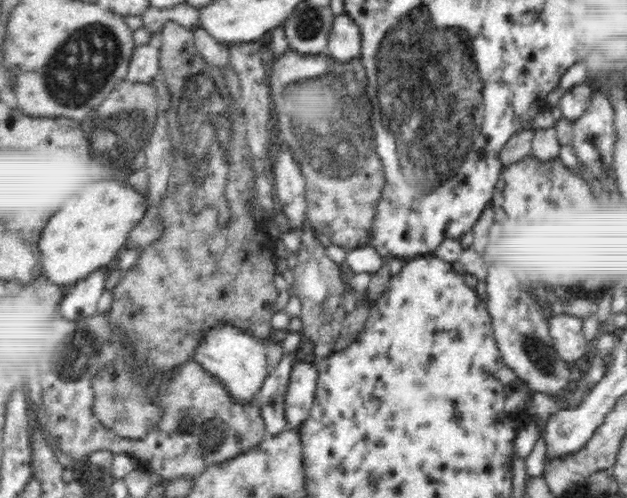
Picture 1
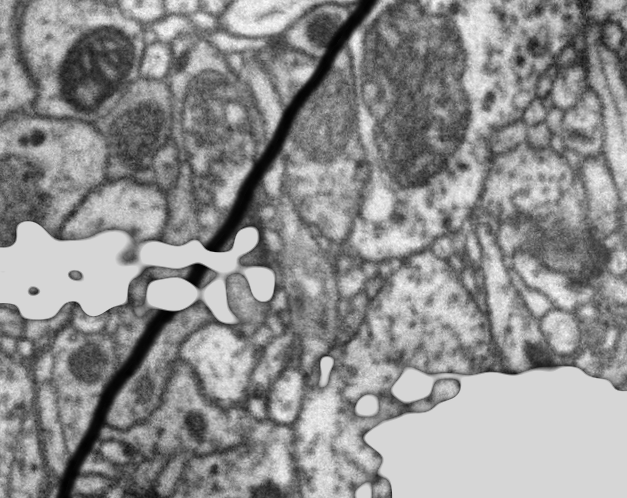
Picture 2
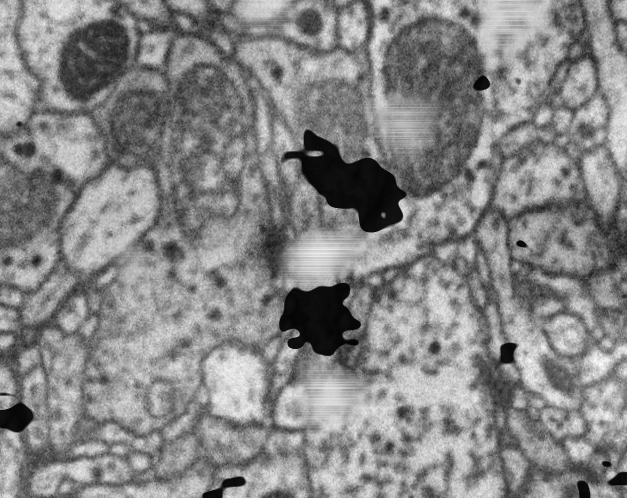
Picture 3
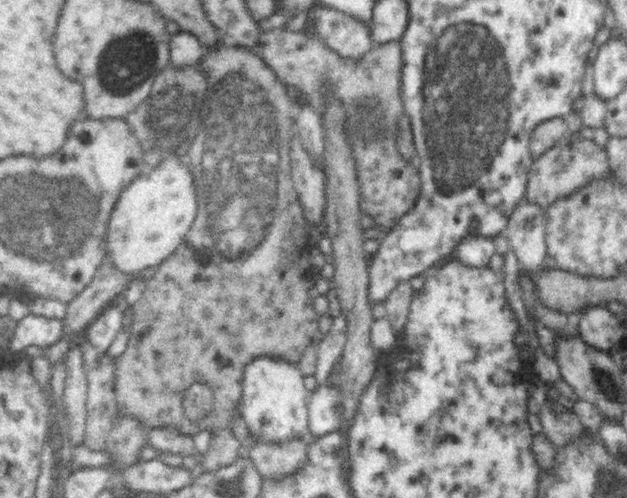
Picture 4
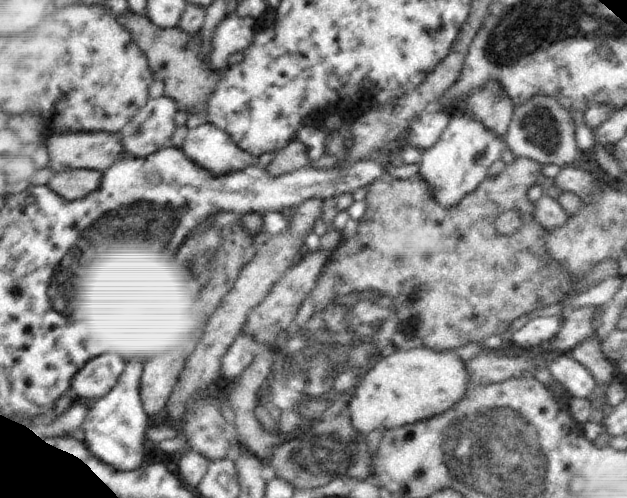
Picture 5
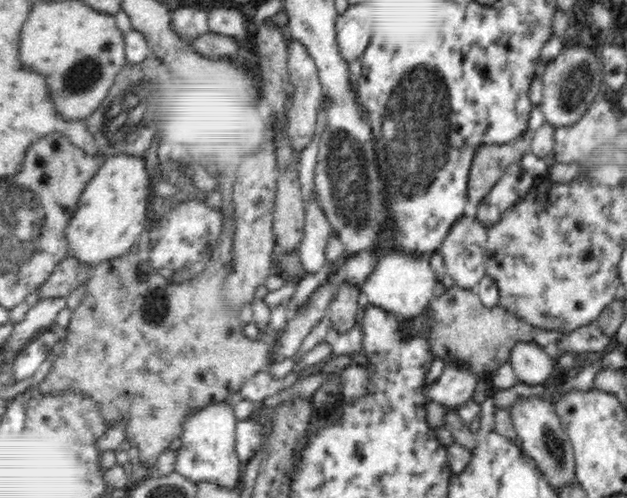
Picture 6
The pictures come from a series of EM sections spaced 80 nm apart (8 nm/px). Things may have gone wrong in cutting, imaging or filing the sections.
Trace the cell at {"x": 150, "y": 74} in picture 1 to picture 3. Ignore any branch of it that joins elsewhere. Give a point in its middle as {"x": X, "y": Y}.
{"x": 154, "y": 48}

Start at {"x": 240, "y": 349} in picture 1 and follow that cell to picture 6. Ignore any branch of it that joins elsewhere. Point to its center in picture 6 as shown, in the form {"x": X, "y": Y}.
{"x": 207, "y": 454}

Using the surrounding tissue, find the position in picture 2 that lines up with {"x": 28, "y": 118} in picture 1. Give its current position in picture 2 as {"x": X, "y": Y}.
{"x": 36, "y": 123}

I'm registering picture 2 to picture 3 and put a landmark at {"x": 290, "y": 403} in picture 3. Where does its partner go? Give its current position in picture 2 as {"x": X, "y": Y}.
{"x": 279, "y": 396}

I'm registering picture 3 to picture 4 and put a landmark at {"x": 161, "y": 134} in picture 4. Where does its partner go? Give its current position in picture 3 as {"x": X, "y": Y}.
{"x": 130, "y": 126}

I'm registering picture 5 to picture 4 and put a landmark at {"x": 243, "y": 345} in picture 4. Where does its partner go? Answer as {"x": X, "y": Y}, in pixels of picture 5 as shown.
{"x": 439, "y": 231}

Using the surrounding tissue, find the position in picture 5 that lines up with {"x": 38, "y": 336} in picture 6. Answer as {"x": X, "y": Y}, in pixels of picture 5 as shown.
{"x": 530, "y": 340}

